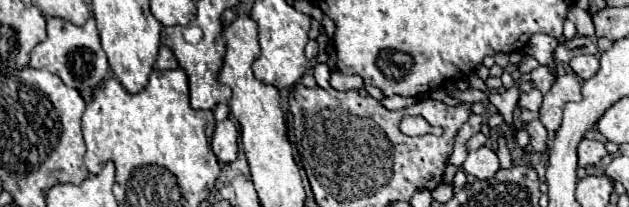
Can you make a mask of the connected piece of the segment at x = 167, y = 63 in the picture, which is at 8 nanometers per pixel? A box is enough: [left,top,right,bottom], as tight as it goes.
[156,45,178,69]

